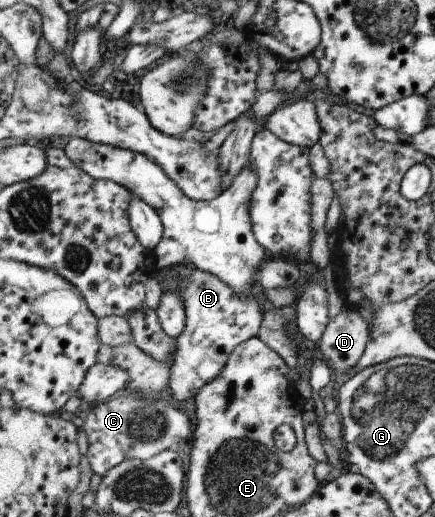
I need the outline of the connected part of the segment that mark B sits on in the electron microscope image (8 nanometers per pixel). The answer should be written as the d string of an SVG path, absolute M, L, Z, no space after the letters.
M167 268L157 270L156 278L164 292L177 291L187 309L186 327L178 336L169 386L171 396L177 402L185 402L195 398L205 385L220 377L232 352L242 342L258 336L265 312L261 312L261 306L257 307L257 300L251 293L236 293L233 287L213 273L193 270L187 279L181 279L176 268Z

